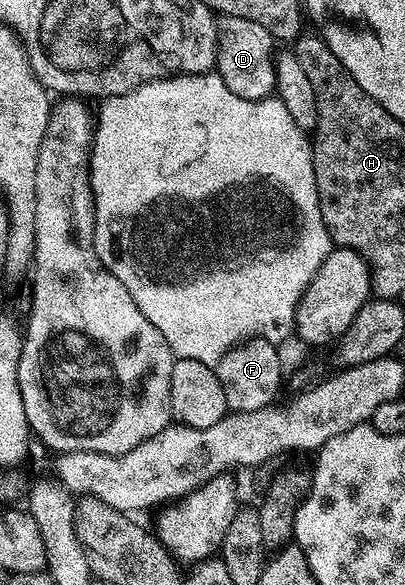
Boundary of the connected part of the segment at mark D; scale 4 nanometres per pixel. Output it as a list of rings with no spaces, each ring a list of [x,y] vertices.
[[[222,16],[218,20],[218,63],[217,75],[222,77],[224,86],[245,100],[264,100],[275,91],[276,41],[274,37],[248,18]]]

